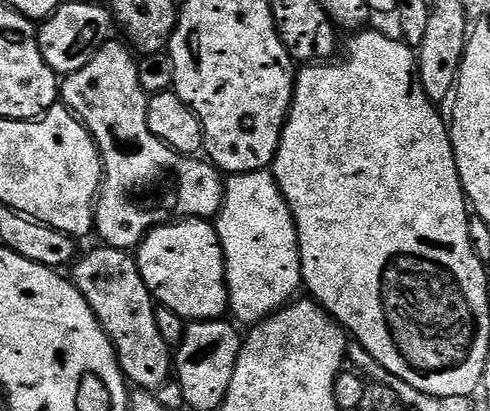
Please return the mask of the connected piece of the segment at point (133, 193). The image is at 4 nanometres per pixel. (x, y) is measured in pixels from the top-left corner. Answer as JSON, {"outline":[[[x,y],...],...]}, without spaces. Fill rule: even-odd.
{"outline":[[[108,42],[80,70],[69,73],[60,84],[60,100],[90,132],[102,155],[102,187],[94,205],[94,227],[103,245],[123,250],[137,249],[142,239],[172,218],[210,220],[217,217],[226,196],[224,176],[202,158],[182,156],[152,134],[146,117],[148,93],[140,86],[138,60],[125,43]]]}

